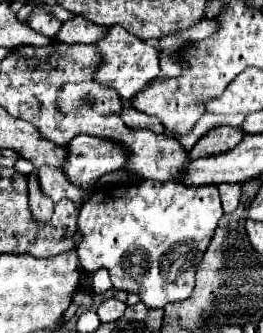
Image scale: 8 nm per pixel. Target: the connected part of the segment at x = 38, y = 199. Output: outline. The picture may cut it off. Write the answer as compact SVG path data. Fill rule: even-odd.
M34 171L28 173L26 179L28 179L28 195L30 195L30 211L32 211L32 215L38 221L50 221L52 211L54 211L52 199L42 195L42 191L38 187L38 175L34 175Z

